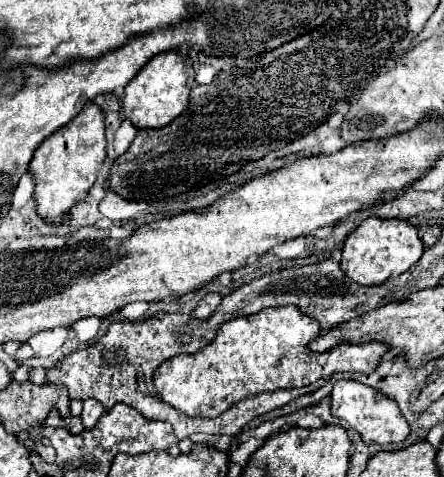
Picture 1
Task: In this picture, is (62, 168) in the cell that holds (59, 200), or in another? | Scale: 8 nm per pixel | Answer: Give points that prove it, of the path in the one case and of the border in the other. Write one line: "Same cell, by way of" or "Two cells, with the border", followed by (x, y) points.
Same cell, by way of (61, 184)

